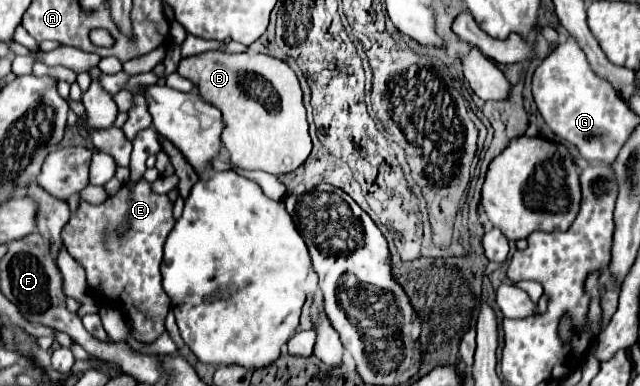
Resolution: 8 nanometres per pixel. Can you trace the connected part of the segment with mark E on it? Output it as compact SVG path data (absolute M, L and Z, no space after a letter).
M139 179L137 183L125 183L101 205L79 199L77 209L61 231L67 251L85 269L89 291L101 303L113 305L131 323L133 339L141 343L153 343L165 333L165 317L171 301L163 293L159 265L163 243L173 225L173 201L167 195L155 193L145 179Z

